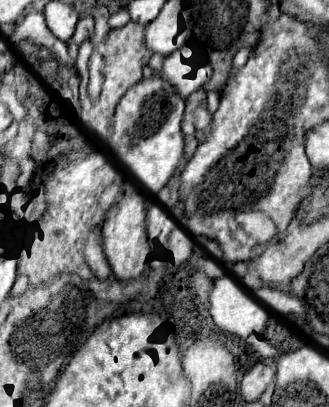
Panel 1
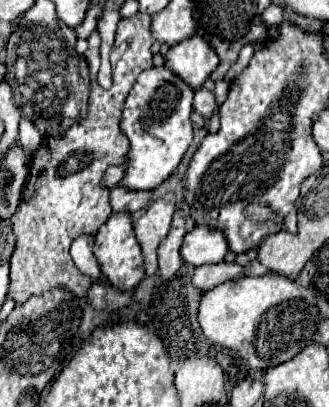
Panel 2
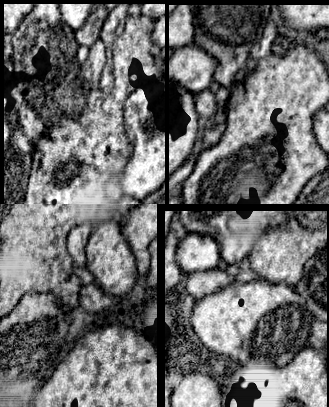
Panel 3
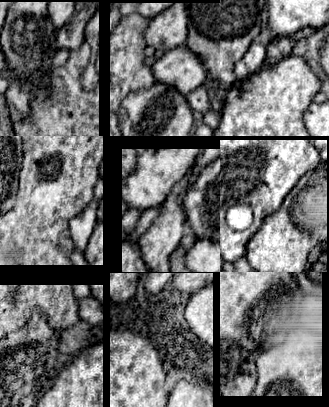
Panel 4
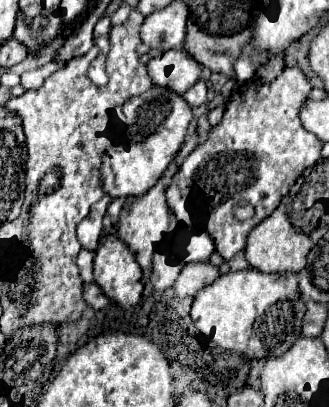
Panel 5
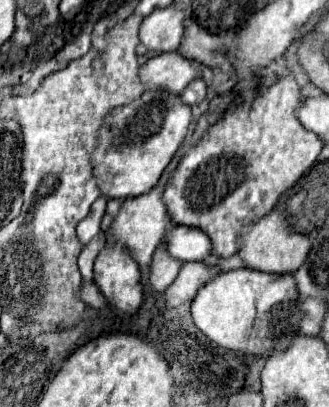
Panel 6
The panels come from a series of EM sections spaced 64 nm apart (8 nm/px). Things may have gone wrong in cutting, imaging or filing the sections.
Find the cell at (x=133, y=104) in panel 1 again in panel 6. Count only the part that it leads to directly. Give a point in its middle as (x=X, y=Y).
(x=130, y=159)

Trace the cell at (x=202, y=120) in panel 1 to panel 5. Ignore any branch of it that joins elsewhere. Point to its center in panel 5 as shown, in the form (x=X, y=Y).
(x=197, y=97)

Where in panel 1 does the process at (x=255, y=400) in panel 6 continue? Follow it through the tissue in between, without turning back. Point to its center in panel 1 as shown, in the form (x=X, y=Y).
(x=253, y=382)

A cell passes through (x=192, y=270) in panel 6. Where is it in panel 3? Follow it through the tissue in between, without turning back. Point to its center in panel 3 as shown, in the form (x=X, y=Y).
(x=201, y=283)

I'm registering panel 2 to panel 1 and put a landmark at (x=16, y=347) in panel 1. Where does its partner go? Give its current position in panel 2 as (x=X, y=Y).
(x=11, y=353)

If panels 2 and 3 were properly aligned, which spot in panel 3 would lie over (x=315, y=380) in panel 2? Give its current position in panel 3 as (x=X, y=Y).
(x=312, y=387)

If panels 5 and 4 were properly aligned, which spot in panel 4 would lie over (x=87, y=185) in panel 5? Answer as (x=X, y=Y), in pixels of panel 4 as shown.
(x=80, y=178)

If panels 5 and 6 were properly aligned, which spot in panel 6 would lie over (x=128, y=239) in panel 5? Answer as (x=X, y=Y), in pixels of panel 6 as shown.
(x=128, y=239)

